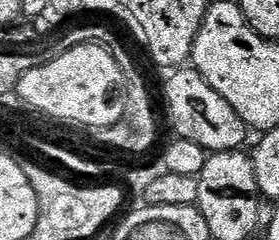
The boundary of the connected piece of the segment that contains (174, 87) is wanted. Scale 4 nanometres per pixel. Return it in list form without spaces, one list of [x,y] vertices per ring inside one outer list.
[[[185,66],[174,71],[165,84],[165,104],[169,107],[169,124],[183,140],[199,142],[206,153],[231,152],[242,147],[247,125],[239,114],[214,88],[192,67]]]

